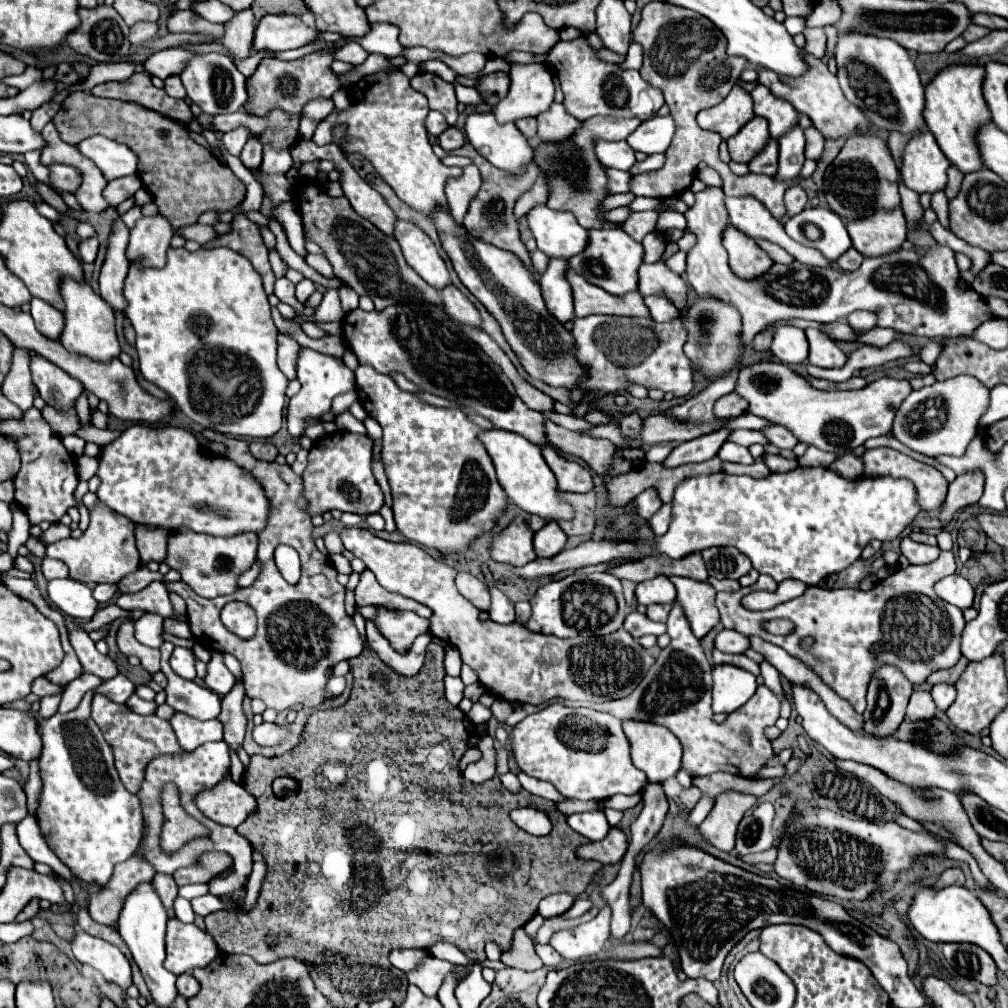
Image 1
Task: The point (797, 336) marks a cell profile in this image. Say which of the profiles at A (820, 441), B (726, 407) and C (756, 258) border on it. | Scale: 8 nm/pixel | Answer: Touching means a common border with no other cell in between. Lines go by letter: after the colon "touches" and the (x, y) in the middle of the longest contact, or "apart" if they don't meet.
A: touches (781, 361)
B: apart
C: apart

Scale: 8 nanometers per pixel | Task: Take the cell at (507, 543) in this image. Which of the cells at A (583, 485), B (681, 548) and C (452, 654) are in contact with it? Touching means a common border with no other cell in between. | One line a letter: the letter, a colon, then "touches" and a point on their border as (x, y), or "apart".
A: apart
B: touches (524, 564)
C: apart

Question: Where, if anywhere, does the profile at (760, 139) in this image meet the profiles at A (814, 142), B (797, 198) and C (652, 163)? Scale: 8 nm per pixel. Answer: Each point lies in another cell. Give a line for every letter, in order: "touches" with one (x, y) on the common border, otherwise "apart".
A: apart
B: apart
C: apart

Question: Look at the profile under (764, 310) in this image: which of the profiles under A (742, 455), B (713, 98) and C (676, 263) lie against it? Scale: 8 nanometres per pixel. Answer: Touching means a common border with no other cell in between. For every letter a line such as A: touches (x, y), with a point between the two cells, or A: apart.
A: apart
B: touches (723, 190)
C: touches (685, 262)

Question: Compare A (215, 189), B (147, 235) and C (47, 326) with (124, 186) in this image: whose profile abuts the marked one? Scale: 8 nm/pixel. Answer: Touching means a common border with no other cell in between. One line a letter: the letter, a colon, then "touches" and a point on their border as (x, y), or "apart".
A: touches (140, 179)
B: apart
C: apart

